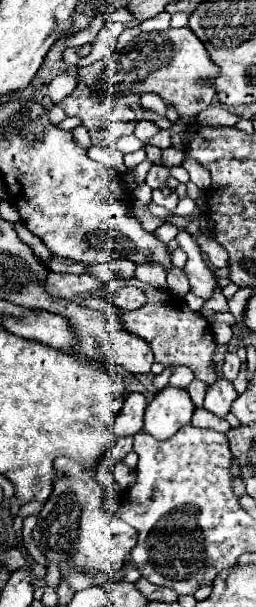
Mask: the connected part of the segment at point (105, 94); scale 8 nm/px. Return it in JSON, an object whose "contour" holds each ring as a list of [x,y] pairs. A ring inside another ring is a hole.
{"contour":[[[167,28],[163,32],[141,32],[133,38],[119,54],[115,54],[105,64],[105,74],[101,62],[81,68],[79,80],[83,80],[97,102],[107,102],[115,96],[125,94],[147,94],[155,92],[161,100],[177,110],[179,116],[197,116],[205,110],[215,96],[211,84],[219,68],[211,62],[205,46],[189,28]]]}

